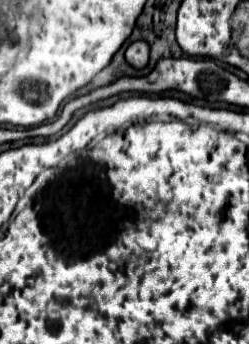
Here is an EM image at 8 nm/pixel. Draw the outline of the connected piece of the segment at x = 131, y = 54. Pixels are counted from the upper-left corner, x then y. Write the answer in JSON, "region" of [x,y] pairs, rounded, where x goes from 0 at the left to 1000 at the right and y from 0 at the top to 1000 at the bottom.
{"region":[[[574,116],[534,122],[534,128],[510,140],[502,169],[510,169],[510,180],[518,180],[534,198],[550,198],[550,203],[582,198],[590,180],[598,180],[598,128],[574,122]]]}

